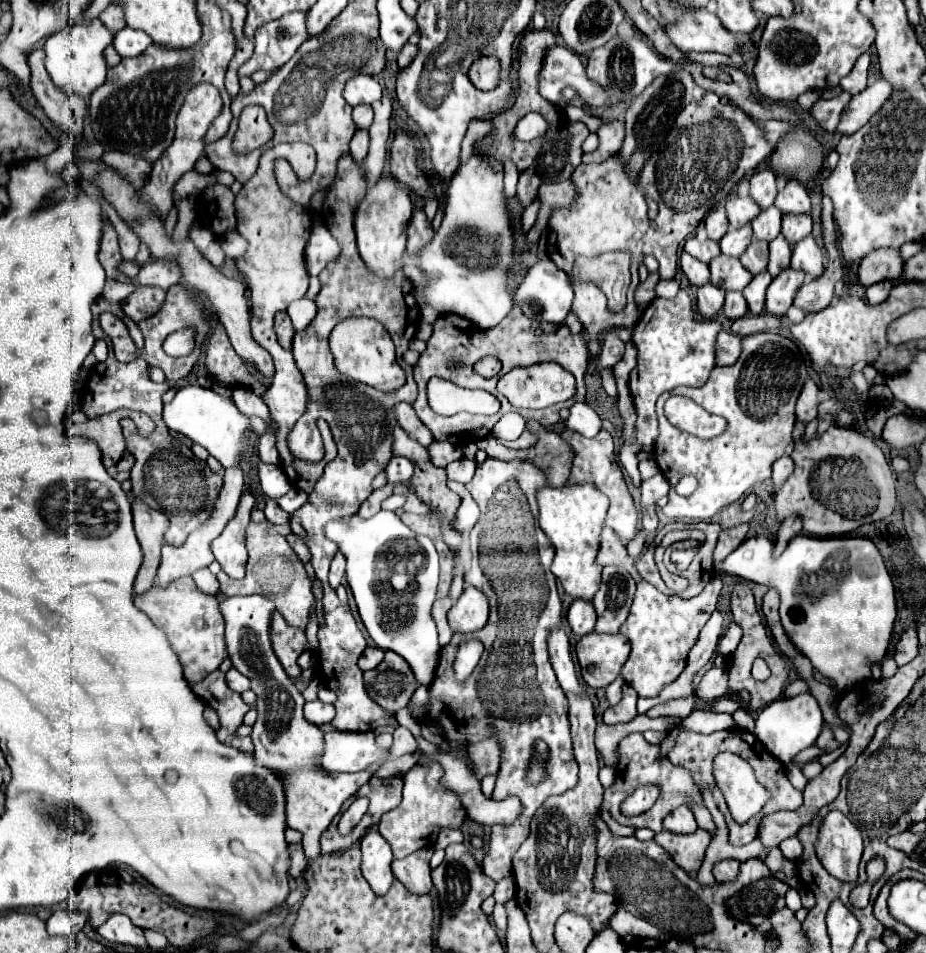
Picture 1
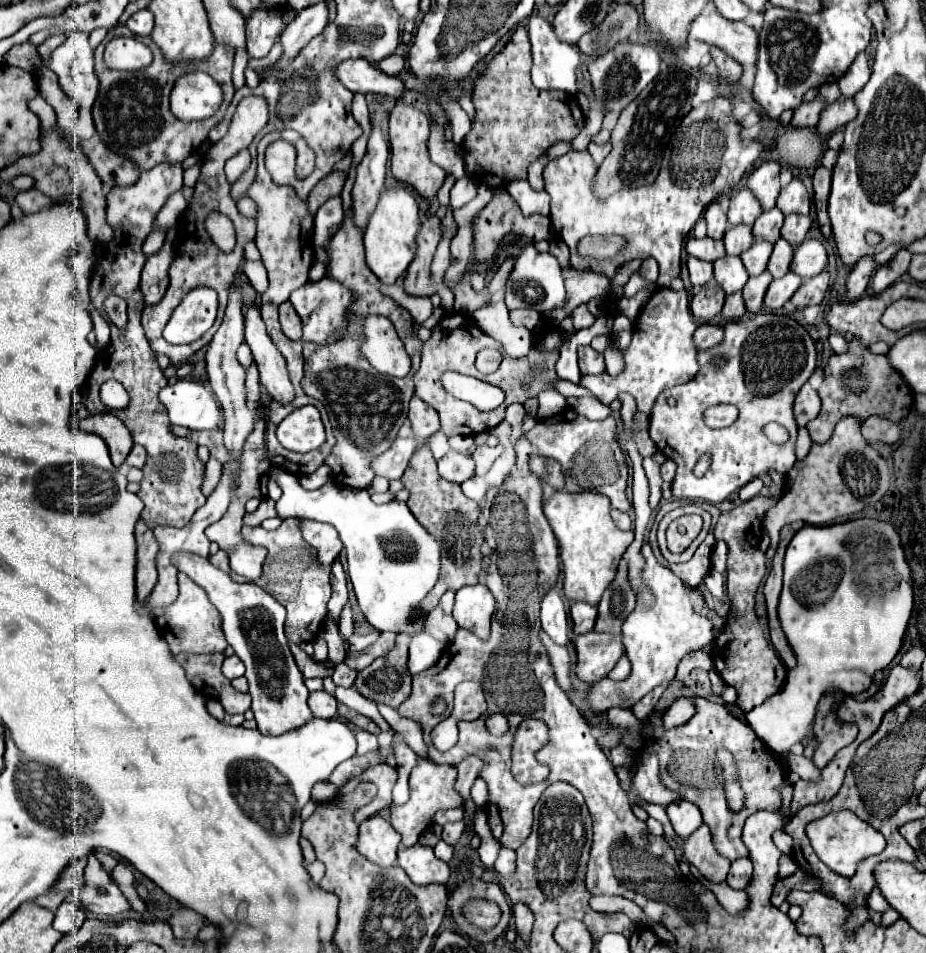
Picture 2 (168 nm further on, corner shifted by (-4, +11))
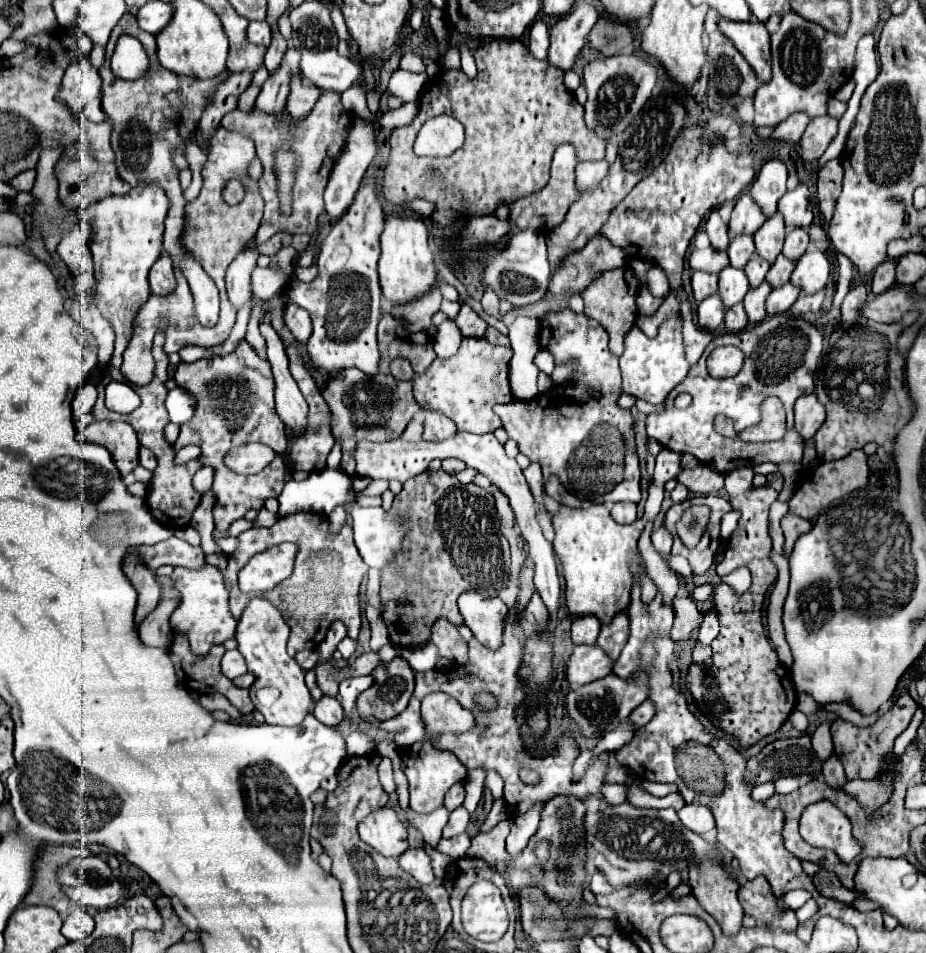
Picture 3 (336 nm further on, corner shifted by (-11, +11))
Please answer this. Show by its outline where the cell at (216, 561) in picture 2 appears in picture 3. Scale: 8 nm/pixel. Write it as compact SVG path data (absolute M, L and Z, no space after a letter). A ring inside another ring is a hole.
M298 512L286 518L280 518L272 528L252 528L238 536L238 548L228 556L228 566L222 570L226 582L230 582L230 610L238 620L248 596L242 596L236 576L238 570L256 554L268 546L276 546L282 542L294 542L298 548L294 560L292 578L284 580L280 586L268 592L272 604L286 616L286 622L292 626L288 640L288 654L294 656L304 648L316 648L328 632L328 626L334 620L342 620L348 626L348 636L356 638L360 632L360 604L358 604L358 588L362 576L368 572L368 566L362 562L354 540L352 528L344 526L338 536L328 534L328 518L312 512Z

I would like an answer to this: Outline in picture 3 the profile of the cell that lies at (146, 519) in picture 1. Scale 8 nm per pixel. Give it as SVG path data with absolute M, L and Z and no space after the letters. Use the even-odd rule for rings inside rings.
M132 552L126 556L124 574L138 592L136 622L140 622L148 612L156 608L160 600L160 584L156 582L156 574L150 568L146 568L146 564L140 560L138 552Z

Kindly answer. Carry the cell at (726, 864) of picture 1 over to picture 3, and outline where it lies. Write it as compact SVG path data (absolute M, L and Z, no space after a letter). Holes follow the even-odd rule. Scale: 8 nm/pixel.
M756 876L754 880L744 882L738 890L738 900L744 908L744 914L754 916L762 924L770 924L774 916L782 914L764 876Z

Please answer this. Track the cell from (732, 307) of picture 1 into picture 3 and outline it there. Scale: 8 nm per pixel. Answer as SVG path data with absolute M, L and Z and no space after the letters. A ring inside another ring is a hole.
M736 304L736 306L726 310L724 326L726 326L728 332L740 332L740 330L744 330L748 326L748 316L746 316L742 304Z

